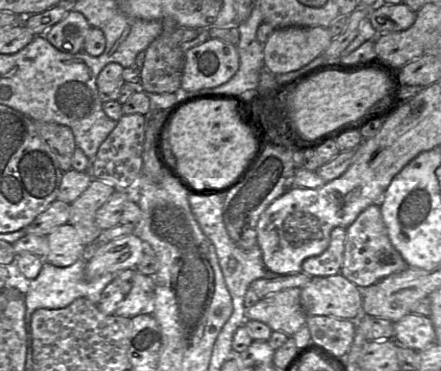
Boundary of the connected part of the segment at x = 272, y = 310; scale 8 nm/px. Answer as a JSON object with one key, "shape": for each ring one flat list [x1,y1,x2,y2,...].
{"shape":[[289,288,270,294,246,309,246,317,292,336,306,325,307,315,301,306,300,291,301,288]]}

